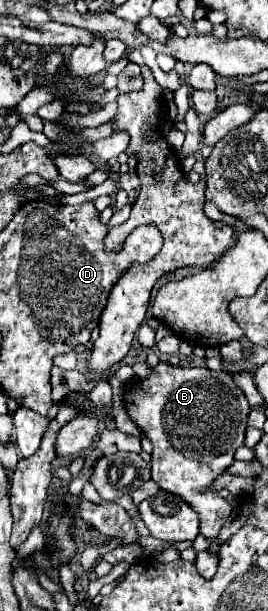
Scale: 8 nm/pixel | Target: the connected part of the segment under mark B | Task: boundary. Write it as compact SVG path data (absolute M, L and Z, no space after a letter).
M159 362L153 374L145 380L133 378L125 384L123 400L129 418L151 440L151 478L161 490L173 492L187 500L199 514L199 534L209 540L207 552L219 552L219 530L231 516L231 504L217 492L201 494L201 488L225 472L233 462L235 450L245 440L249 404L243 390L235 384L229 372L209 368L181 368L169 362Z

